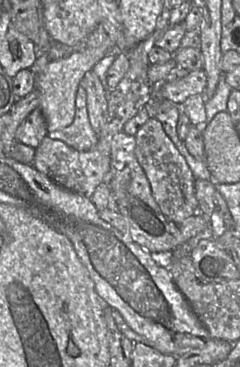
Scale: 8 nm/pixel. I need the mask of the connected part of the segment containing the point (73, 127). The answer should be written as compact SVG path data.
M81 84L76 93L73 122L62 130L49 132L47 136L60 140L80 152L89 151L96 146L98 135L90 124L86 90Z

